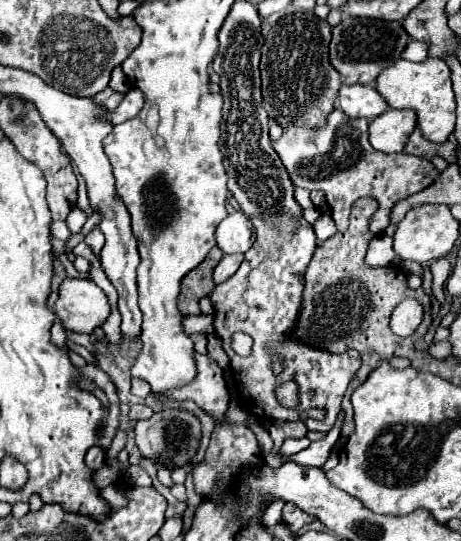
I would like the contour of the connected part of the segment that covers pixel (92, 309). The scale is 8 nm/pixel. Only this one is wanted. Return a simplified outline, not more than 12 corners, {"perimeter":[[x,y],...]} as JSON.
{"perimeter":[[65,277],[53,307],[63,327],[93,333],[109,317],[91,279]]}

